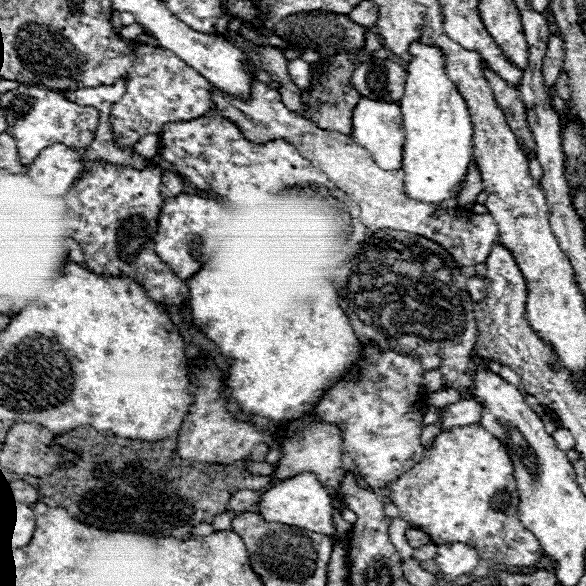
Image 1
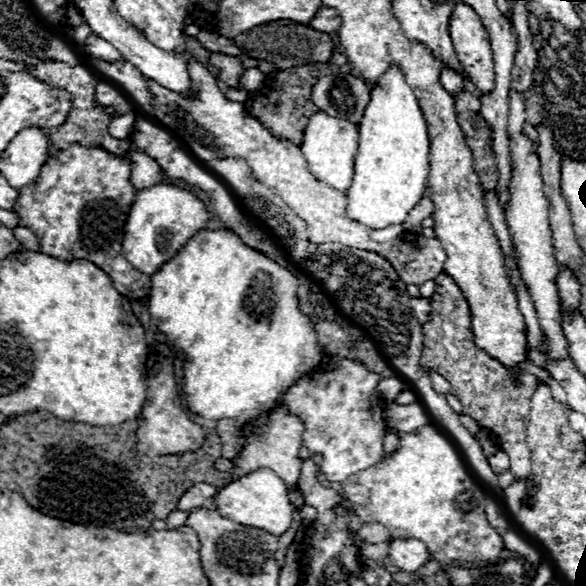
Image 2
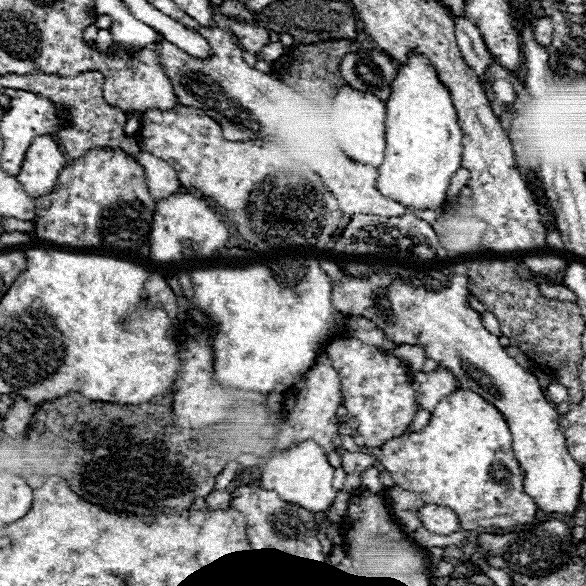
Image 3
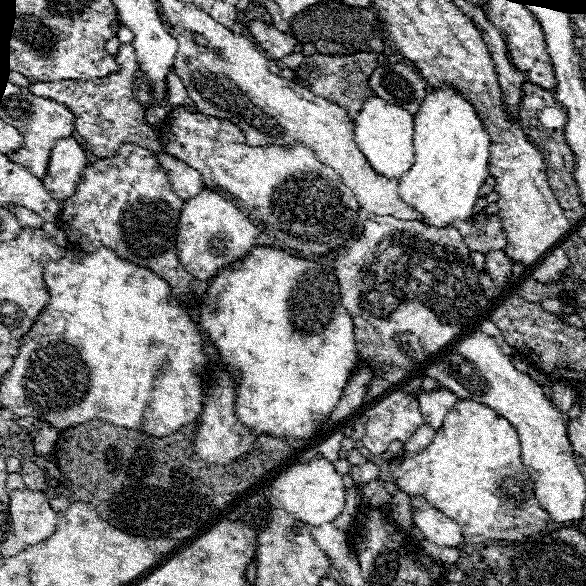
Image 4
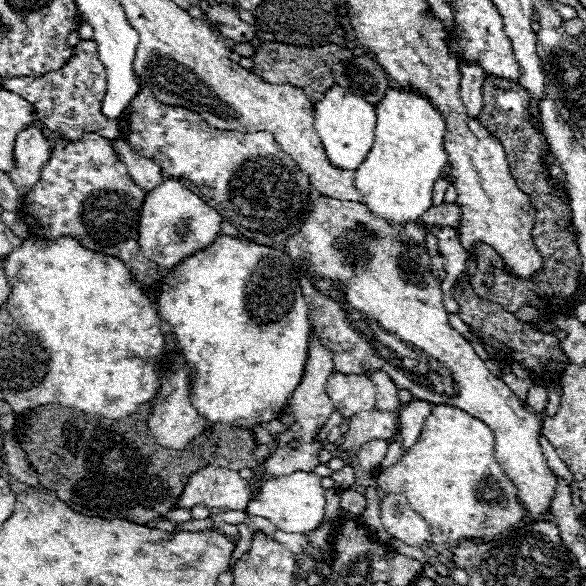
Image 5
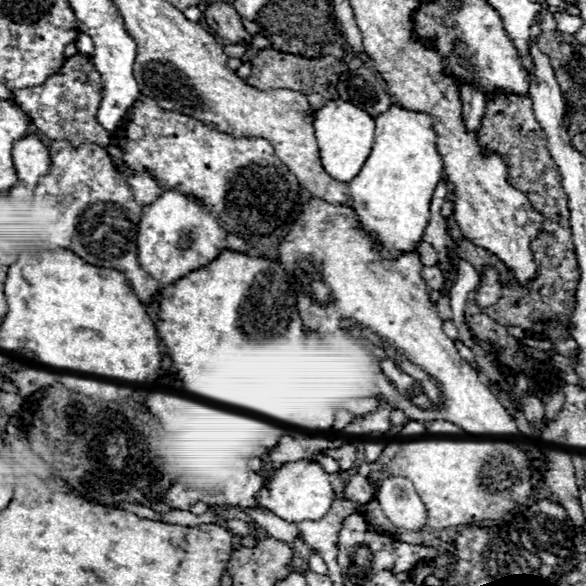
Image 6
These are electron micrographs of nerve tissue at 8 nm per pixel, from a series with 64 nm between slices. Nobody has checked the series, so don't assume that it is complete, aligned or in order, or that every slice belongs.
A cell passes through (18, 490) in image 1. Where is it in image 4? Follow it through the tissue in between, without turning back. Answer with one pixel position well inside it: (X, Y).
(35, 478)

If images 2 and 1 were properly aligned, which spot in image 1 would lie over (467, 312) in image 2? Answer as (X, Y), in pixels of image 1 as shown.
(523, 288)

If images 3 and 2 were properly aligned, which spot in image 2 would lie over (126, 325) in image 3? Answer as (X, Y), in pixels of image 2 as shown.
(96, 348)

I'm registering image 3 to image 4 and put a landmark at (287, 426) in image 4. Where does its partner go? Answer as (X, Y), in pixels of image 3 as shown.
(261, 388)

